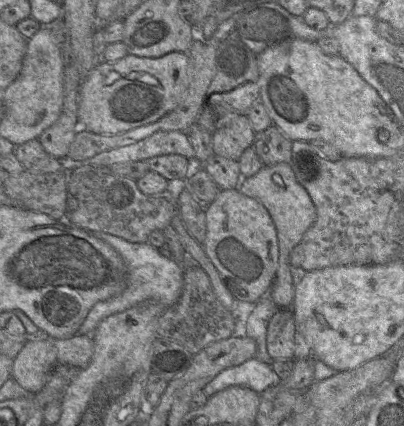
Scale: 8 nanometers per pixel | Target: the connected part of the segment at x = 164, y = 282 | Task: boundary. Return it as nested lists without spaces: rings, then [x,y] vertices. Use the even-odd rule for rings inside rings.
[[[93,233],[113,247],[123,259],[128,272],[127,287],[118,296],[96,303],[79,328],[78,334],[93,333],[105,318],[126,311],[144,302],[153,302],[163,308],[173,305],[181,295],[184,267],[172,258],[164,257],[149,243],[132,243],[108,233]]]

